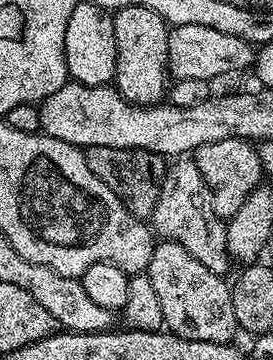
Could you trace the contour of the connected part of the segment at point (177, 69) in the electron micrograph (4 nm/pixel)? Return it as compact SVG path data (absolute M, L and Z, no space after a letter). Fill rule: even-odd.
M183 24L173 26L167 40L167 60L170 79L181 82L205 82L208 78L221 78L224 74L233 74L236 70L245 70L254 65L255 46L246 38L235 36L231 32L219 32L214 26L203 24Z

